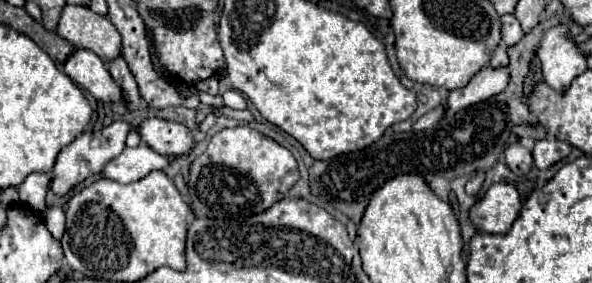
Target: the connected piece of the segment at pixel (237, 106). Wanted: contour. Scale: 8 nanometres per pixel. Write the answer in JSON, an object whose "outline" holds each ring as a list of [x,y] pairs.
{"outline":[[[226,90],[222,94],[222,100],[224,100],[226,106],[230,106],[234,110],[244,110],[246,108],[246,100],[242,98],[242,94],[238,90]]]}

